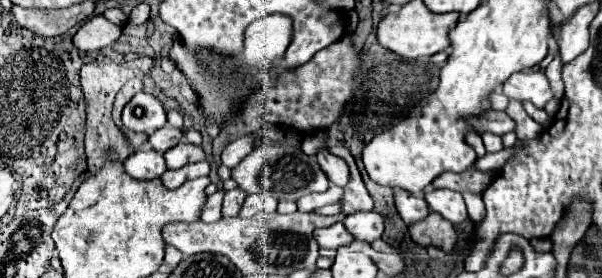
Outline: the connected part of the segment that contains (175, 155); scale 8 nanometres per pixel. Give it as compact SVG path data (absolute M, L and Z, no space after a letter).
M179 142L175 148L165 152L165 160L167 160L167 170L177 170L189 162L201 162L205 158L201 146L193 146L193 144L183 144Z

